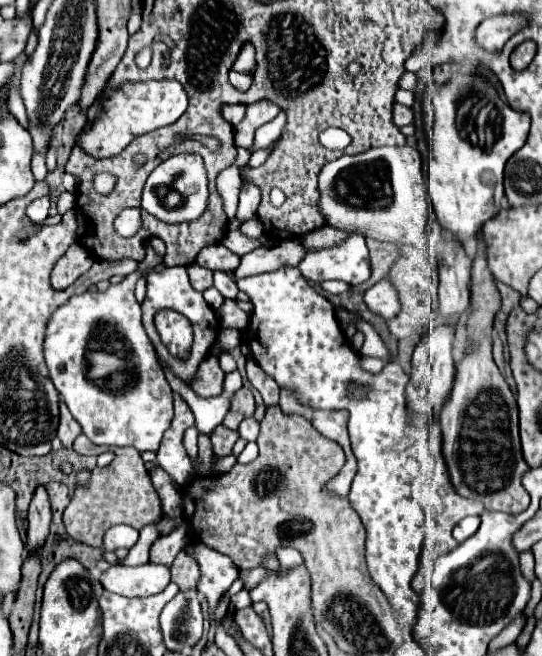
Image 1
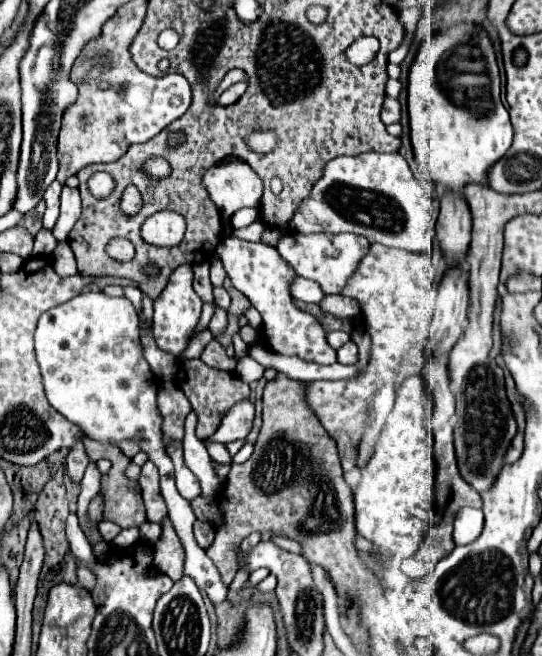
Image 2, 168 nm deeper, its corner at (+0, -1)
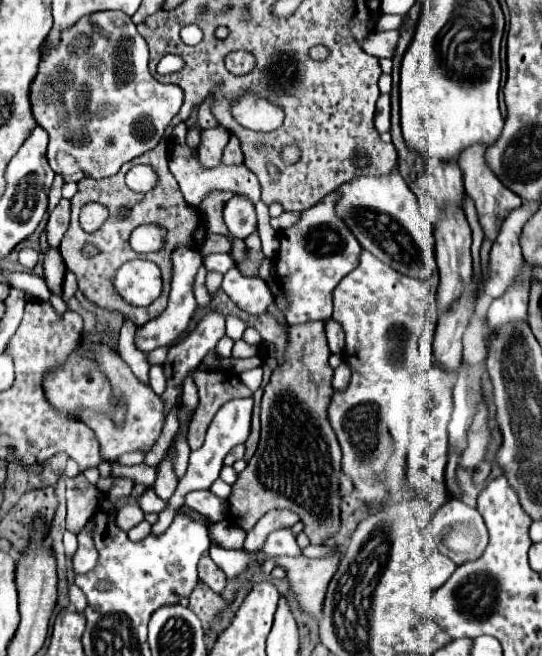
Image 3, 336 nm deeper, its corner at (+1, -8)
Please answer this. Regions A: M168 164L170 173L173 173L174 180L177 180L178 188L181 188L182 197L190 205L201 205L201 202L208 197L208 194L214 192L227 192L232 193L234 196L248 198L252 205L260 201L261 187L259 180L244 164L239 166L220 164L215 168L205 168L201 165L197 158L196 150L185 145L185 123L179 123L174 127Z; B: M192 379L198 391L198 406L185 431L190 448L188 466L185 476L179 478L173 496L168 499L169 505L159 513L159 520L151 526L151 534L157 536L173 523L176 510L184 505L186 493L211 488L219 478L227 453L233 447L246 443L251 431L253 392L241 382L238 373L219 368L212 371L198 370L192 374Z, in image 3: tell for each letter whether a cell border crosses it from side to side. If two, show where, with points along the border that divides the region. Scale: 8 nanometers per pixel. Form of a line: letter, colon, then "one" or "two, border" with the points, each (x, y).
A: one
B: two, border (250, 397), (246, 396), (229, 400), (214, 415), (205, 431), (202, 445), (190, 450)

